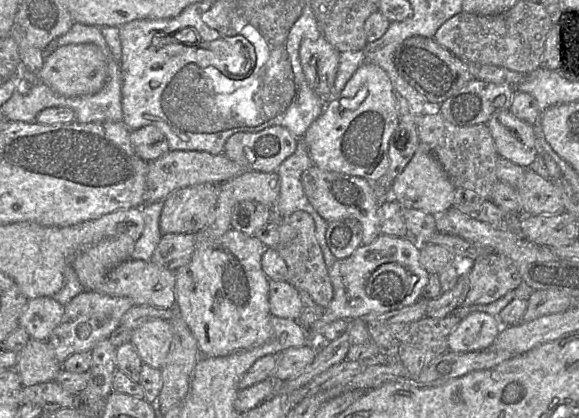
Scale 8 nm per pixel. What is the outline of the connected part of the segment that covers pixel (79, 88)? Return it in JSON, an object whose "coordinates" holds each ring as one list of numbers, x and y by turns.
{"coordinates":[[90,43,59,46,46,55,37,74,39,80,64,96,83,96,100,91,107,80,107,60,102,50]]}

